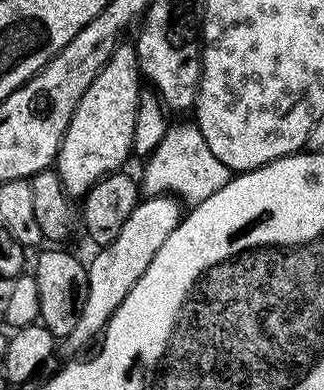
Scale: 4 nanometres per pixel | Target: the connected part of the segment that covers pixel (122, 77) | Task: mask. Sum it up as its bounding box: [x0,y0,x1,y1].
[54,42,141,198]

